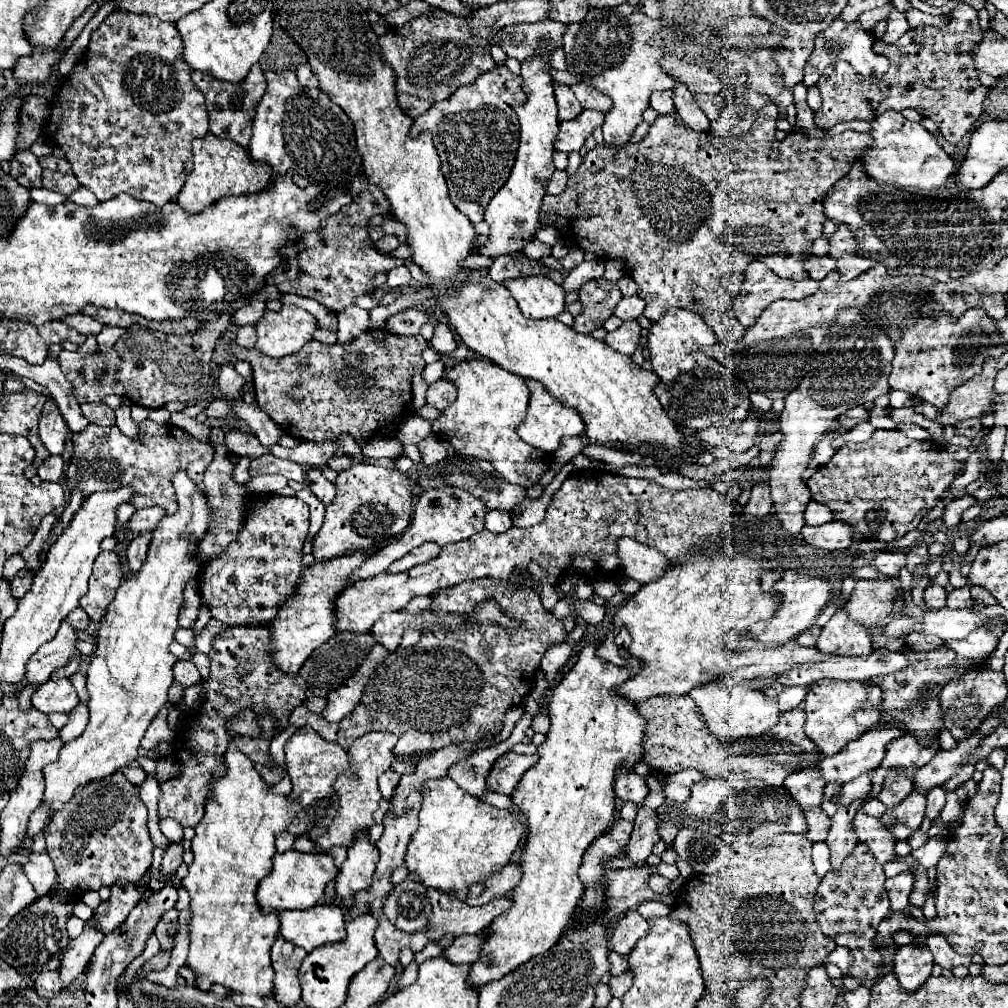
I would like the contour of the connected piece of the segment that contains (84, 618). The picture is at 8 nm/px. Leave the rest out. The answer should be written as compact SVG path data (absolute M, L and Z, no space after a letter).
M76 607L68 617L66 617L66 621L74 627L74 629L88 629L88 625L90 625L90 621L88 621L88 615L86 615L86 611L82 609L82 607Z

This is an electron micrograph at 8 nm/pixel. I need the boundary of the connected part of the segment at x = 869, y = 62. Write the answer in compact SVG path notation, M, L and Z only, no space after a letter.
M838 18L826 31L822 31L822 33L816 37L816 47L814 47L814 51L812 51L812 55L810 55L808 63L806 63L806 69L804 69L804 85L806 85L806 87L816 85L820 73L822 73L832 61L838 61L838 59L850 63L850 65L856 69L856 73L860 73L860 75L864 75L864 77L882 77L882 75L888 71L888 65L890 65L890 63L888 63L886 57L874 53L872 43L874 43L874 35L864 29L860 29L860 27L858 27L858 21L850 24L850 27L844 27L844 23Z

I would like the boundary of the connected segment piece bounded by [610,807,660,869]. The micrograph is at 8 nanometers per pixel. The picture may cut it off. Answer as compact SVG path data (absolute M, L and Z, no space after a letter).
M638 809L638 817L634 823L634 833L632 839L628 843L628 859L616 859L610 867L614 869L624 869L630 865L630 861L646 861L648 855L652 853L652 847L656 845L656 841L660 841L660 821L654 809Z

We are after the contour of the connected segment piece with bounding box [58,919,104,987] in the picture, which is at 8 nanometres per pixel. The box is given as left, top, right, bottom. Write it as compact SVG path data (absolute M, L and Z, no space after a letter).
M88 919L86 925L84 925L84 931L80 937L72 939L64 951L64 959L62 959L62 967L58 969L60 971L60 977L62 977L62 983L64 987L68 987L82 971L84 967L88 965L88 961L92 959L92 953L96 951L96 947L100 945L104 933L100 933L96 929L96 921Z

